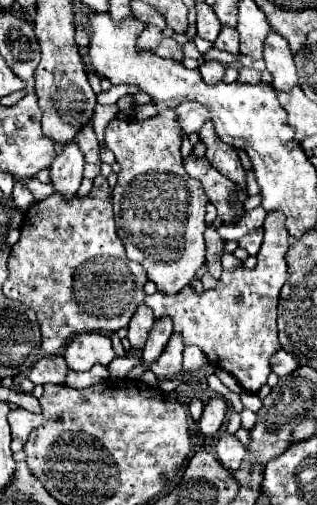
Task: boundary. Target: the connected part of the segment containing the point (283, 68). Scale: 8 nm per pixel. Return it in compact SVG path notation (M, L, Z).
M271 32L265 42L263 60L267 62L267 70L273 76L273 88L279 92L291 92L291 88L297 84L297 72L287 40Z

